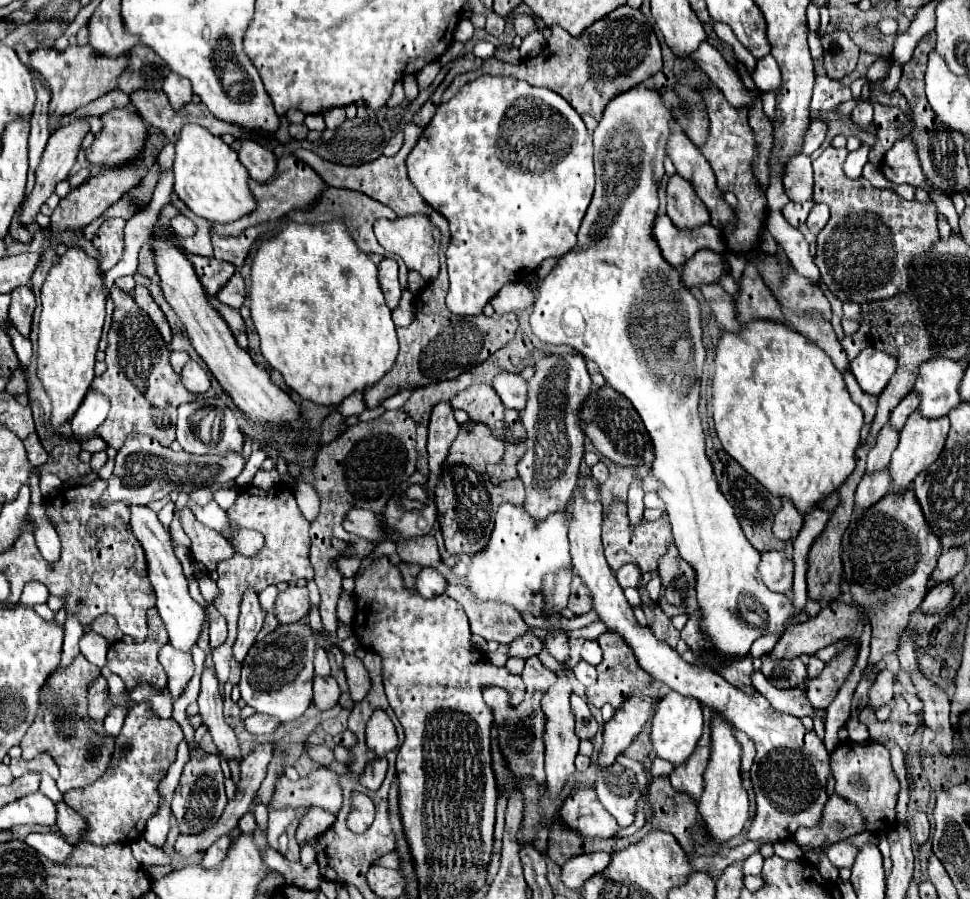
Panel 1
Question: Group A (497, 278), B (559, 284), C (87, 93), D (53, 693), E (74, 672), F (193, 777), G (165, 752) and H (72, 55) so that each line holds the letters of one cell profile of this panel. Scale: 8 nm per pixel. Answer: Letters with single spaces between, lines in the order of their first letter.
A
B
C H
D E
F
G

